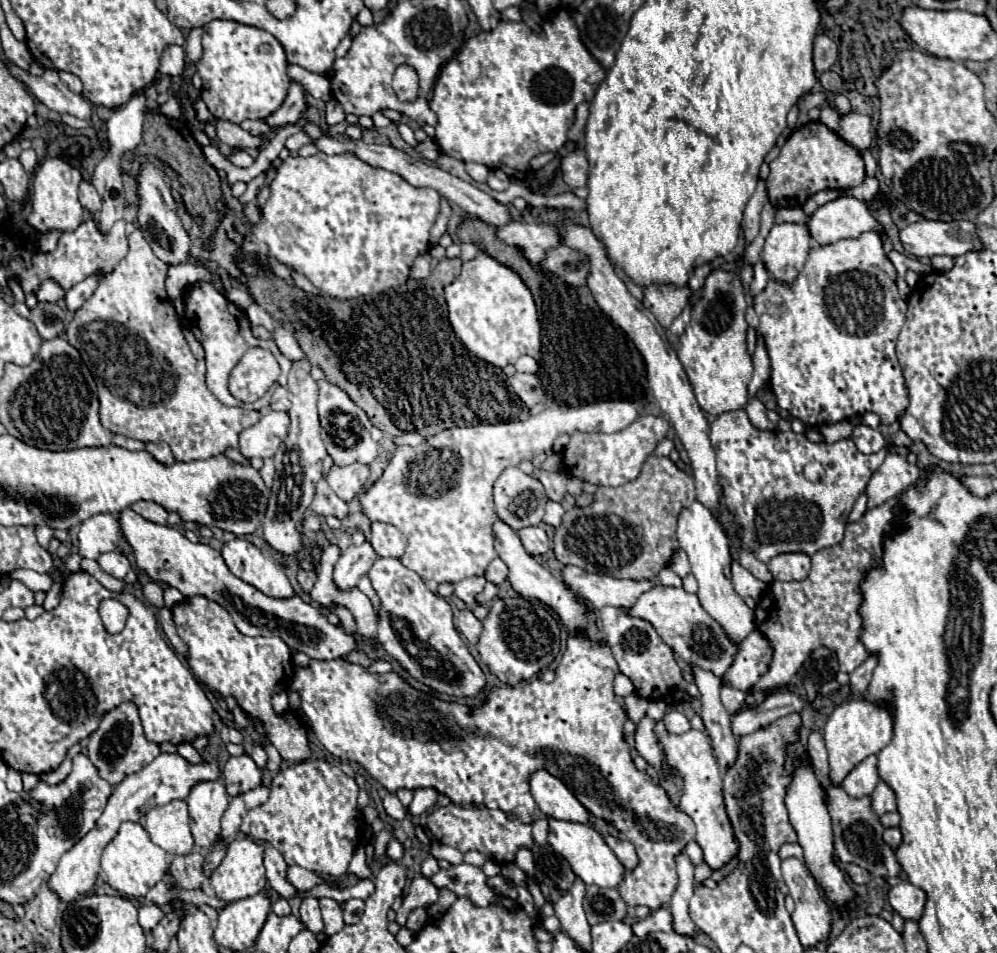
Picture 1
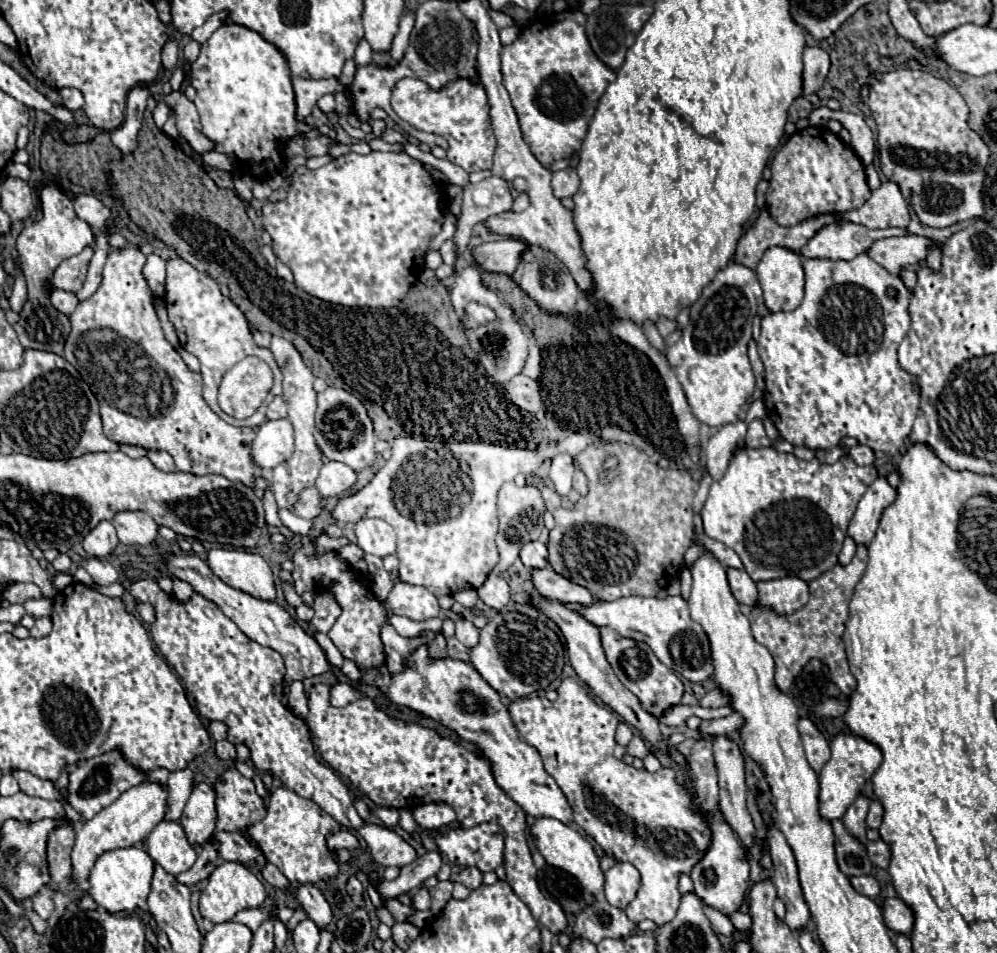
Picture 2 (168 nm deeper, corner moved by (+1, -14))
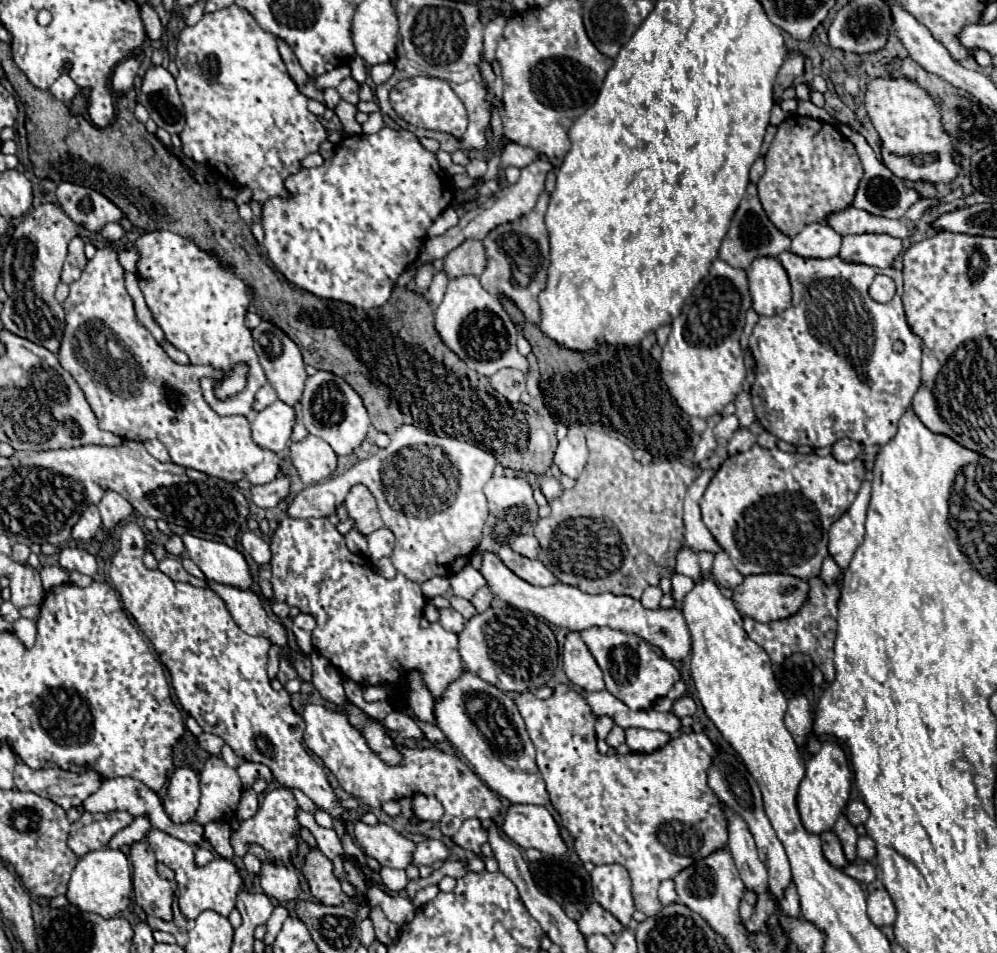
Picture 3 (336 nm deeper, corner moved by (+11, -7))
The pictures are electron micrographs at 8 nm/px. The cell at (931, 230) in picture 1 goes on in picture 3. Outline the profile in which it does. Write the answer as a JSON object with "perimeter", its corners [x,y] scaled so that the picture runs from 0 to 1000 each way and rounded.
{"perimeter":[[[865,244],[845,249],[843,270],[847,274],[861,274],[875,280],[895,280],[899,268],[905,265],[905,251],[889,244]]]}

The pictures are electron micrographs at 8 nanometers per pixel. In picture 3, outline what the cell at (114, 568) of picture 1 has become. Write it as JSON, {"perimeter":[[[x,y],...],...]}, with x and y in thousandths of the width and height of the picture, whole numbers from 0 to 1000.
{"perimeter":[[[64,576],[64,578],[60,578],[60,593],[68,599],[76,597],[76,599],[80,599],[84,603],[90,603],[90,605],[94,605],[96,599],[98,599],[94,582],[90,582],[88,578],[82,578],[82,576]]]}

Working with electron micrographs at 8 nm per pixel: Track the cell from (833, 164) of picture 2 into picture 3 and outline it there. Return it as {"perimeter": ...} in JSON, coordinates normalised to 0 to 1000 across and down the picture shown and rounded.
{"perimeter":[[[802,121],[780,131],[766,171],[768,182],[760,190],[760,205],[772,232],[790,249],[812,234],[826,234],[830,224],[849,219],[867,184],[857,152],[837,131]]]}

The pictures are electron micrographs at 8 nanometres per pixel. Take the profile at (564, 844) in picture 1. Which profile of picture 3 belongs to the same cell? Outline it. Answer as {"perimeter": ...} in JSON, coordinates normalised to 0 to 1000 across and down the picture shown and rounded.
{"perimeter":[[[514,845],[508,853],[504,872],[526,891],[534,889],[552,899],[566,899],[570,895],[560,864],[548,847]]]}

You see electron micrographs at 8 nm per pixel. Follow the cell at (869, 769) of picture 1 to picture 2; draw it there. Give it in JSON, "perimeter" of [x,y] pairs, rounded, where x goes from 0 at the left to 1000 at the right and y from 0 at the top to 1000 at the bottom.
{"perimeter":[[[861,835],[857,839],[857,844],[851,848],[851,852],[847,854],[845,863],[851,869],[851,873],[855,873],[855,877],[859,877],[859,881],[863,881],[865,886],[869,886],[869,854],[871,854],[871,846],[873,839],[869,835]]]}

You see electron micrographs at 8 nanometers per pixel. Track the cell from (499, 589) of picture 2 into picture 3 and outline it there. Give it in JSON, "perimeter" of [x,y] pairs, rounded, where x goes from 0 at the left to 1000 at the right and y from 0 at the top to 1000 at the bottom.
{"perimeter":[[[485,614],[483,618],[479,618],[479,620],[475,622],[475,626],[473,626],[473,635],[477,637],[479,643],[483,643],[483,641],[487,641],[487,639],[491,637],[491,631],[493,631],[493,629],[495,629],[495,624],[493,624],[491,616]]]}

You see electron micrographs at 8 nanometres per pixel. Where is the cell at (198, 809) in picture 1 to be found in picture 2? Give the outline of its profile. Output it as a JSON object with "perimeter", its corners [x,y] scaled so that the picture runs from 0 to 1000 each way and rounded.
{"perimeter":[[[201,821],[193,827],[193,833],[185,846],[181,867],[187,873],[187,879],[193,888],[205,886],[217,871],[217,833],[213,825]]]}

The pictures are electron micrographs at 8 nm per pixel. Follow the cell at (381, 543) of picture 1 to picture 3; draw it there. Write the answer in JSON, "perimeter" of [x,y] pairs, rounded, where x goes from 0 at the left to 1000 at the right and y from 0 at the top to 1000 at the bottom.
{"perimeter":[[[357,509],[349,517],[345,530],[349,534],[351,545],[355,547],[355,557],[369,563],[371,559],[385,553],[385,549],[381,545],[381,538],[379,538],[379,532],[377,532],[377,526],[365,509]]]}

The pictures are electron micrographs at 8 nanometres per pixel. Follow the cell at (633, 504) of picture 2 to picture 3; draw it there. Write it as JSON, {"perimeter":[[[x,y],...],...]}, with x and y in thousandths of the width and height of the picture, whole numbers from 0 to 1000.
{"perimeter":[[[590,452],[588,454],[588,465],[590,465],[590,473],[592,473],[592,480],[590,480],[590,486],[584,494],[584,498],[578,503],[578,509],[572,513],[572,515],[566,515],[564,522],[552,526],[552,542],[548,545],[542,545],[538,551],[536,551],[536,563],[542,568],[542,582],[540,587],[568,614],[576,614],[580,618],[584,618],[586,622],[618,622],[618,624],[632,624],[632,626],[642,626],[644,620],[652,614],[660,614],[660,610],[664,605],[674,605],[676,603],[676,593],[678,593],[678,580],[684,576],[684,528],[686,528],[686,519],[688,519],[688,513],[690,509],[696,505],[696,501],[700,501],[700,492],[696,490],[690,490],[682,484],[662,484],[662,486],[650,486],[650,488],[644,488],[642,484],[638,484],[634,480],[634,471],[624,465],[622,461],[616,461],[608,454],[602,454],[602,452]]]}

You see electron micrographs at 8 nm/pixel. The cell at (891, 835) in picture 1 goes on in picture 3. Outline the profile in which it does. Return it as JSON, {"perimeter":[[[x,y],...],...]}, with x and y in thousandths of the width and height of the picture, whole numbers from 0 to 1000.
{"perimeter":[[[865,876],[861,880],[861,893],[859,895],[861,895],[861,901],[875,903],[879,899],[879,887],[877,887],[877,882],[871,876]]]}

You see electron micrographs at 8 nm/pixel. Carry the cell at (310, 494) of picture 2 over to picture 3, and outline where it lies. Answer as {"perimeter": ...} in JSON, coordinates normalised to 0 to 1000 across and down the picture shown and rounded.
{"perimeter":[[[279,498],[275,505],[271,505],[267,509],[253,511],[251,517],[253,517],[253,526],[259,532],[267,532],[267,534],[277,532],[291,517],[291,503],[285,501],[285,498]]]}

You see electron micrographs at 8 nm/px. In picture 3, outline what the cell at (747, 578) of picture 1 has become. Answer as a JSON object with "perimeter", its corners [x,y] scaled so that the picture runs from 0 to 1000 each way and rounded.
{"perimeter":[[[726,578],[716,582],[714,605],[716,605],[716,610],[718,610],[722,616],[730,616],[730,618],[736,618],[736,616],[740,616],[740,614],[746,610],[746,605],[740,601],[740,597],[734,593],[732,584],[730,584]]]}

